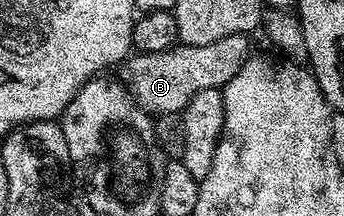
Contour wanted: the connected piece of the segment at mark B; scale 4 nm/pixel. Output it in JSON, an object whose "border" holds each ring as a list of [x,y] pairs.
{"border":[[[239,33],[230,35],[226,39],[218,39],[218,43],[206,43],[205,45],[177,43],[166,51],[136,53],[123,62],[124,77],[122,76],[122,81],[125,86],[130,87],[130,92],[135,97],[137,105],[146,110],[149,115],[157,115],[156,113],[180,115],[190,103],[190,99],[194,99],[194,95],[198,95],[198,91],[223,90],[224,84],[230,79],[234,79],[236,72],[243,67],[245,61],[249,60],[248,41],[249,38],[245,34]]]}

